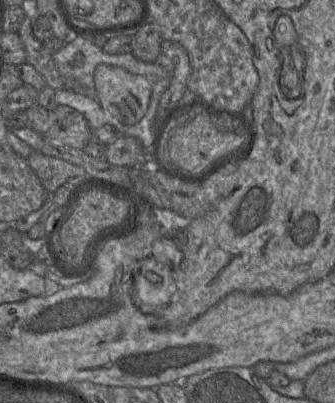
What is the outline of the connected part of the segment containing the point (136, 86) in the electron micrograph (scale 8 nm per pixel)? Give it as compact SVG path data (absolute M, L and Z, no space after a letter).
M99 64L94 70L96 98L101 107L125 125L138 123L146 114L152 84L143 75Z

